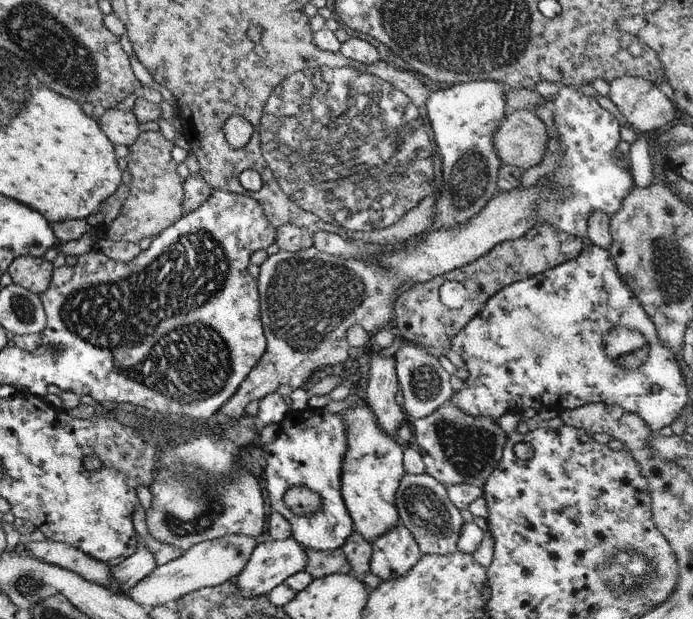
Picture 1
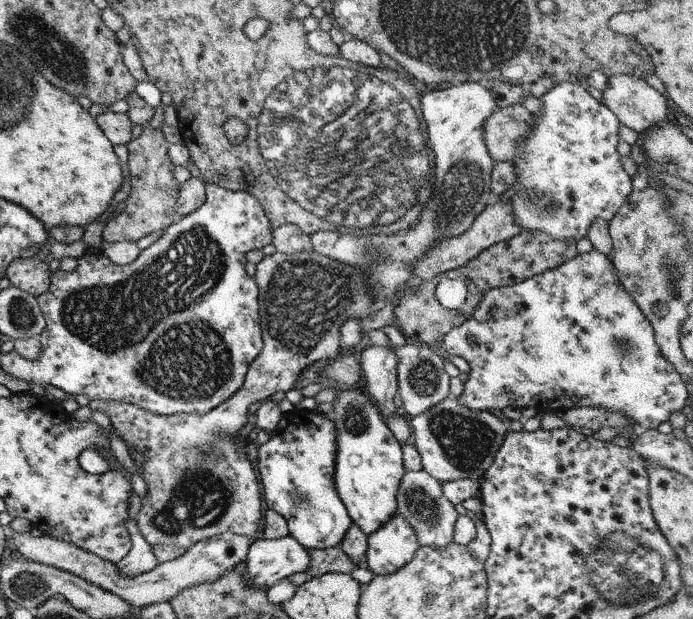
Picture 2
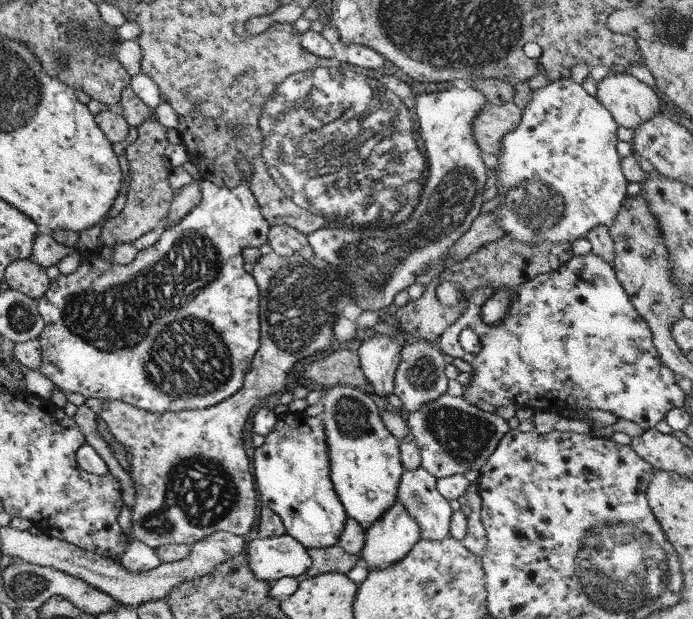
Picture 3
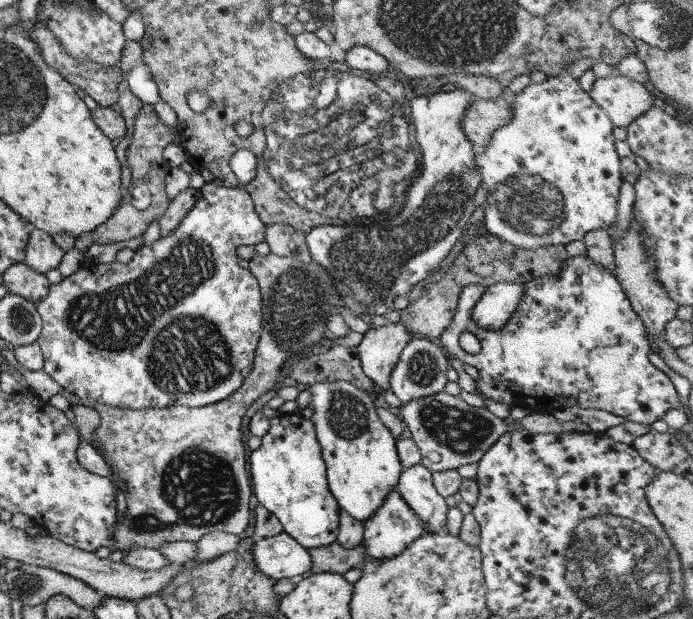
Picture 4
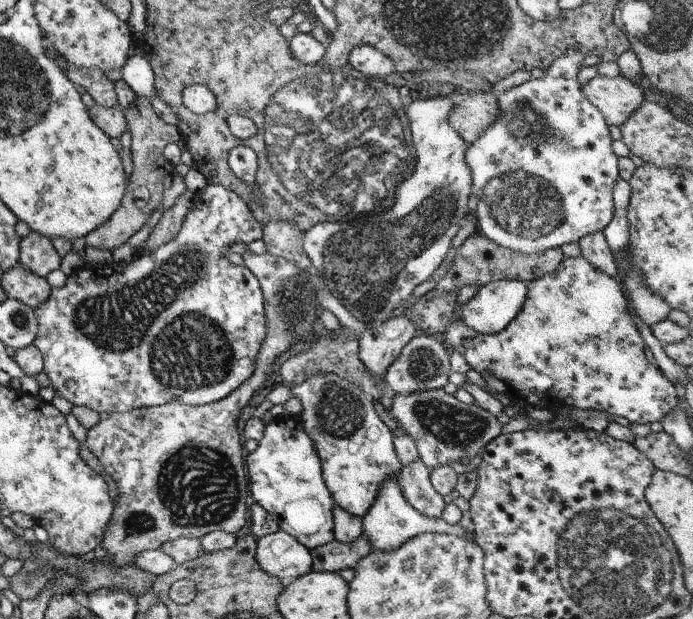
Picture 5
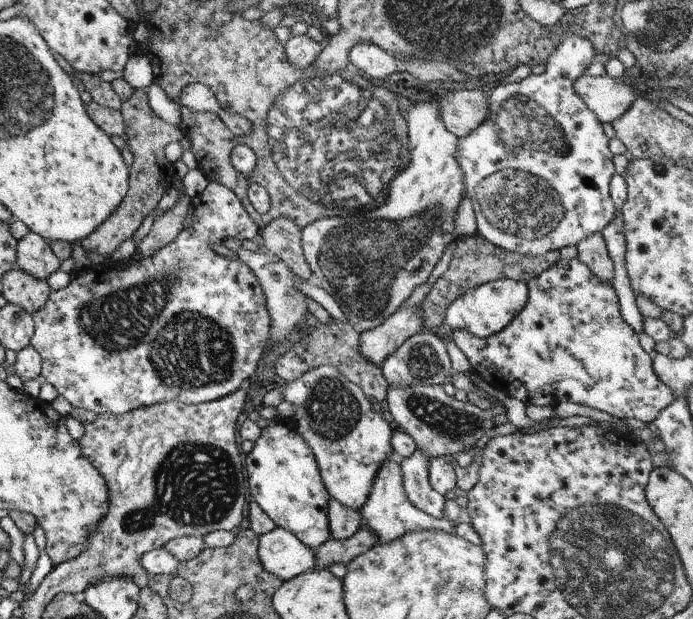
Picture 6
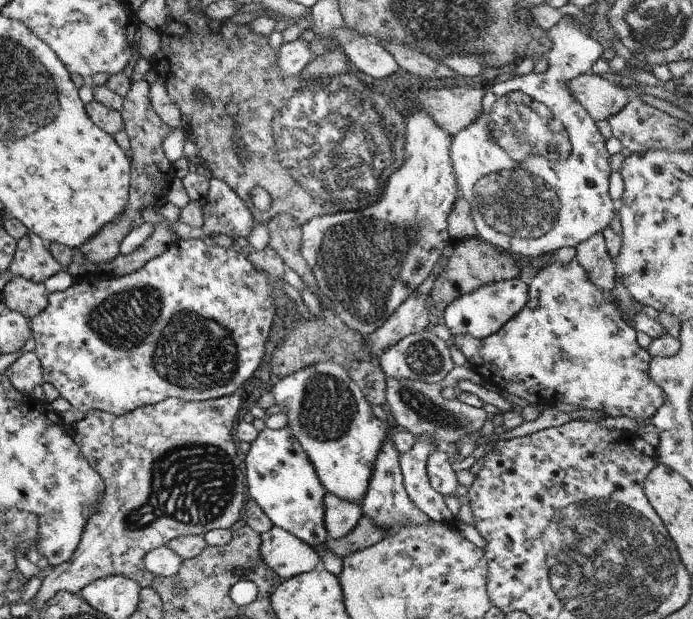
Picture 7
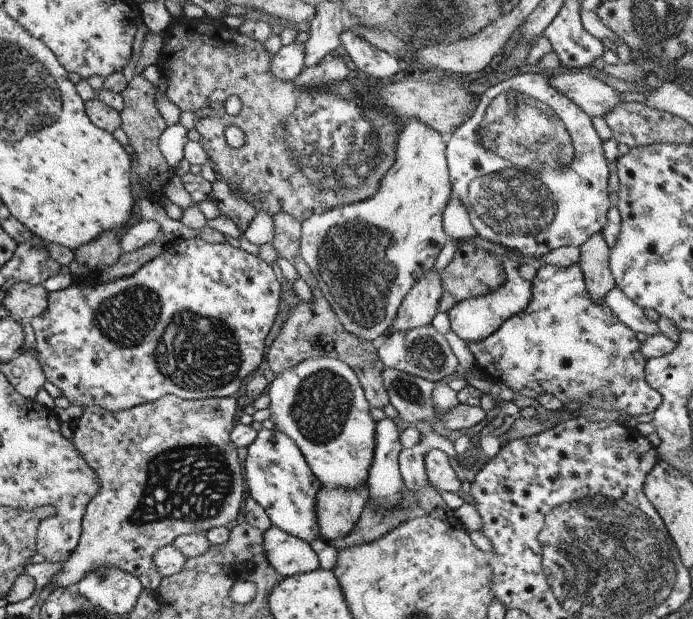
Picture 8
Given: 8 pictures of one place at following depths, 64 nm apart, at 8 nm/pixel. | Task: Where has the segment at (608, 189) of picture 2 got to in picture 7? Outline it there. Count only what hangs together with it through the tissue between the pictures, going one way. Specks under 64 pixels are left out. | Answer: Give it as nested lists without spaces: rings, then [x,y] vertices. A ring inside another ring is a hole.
[[[565,15],[555,26],[546,30],[549,40],[551,40],[551,50],[546,52],[547,69],[541,73],[532,71],[521,76],[514,76],[503,82],[488,82],[485,87],[485,96],[481,100],[481,114],[463,130],[451,137],[451,146],[449,147],[449,158],[451,158],[453,174],[457,178],[457,197],[465,198],[469,202],[471,218],[473,218],[474,227],[477,236],[485,243],[498,247],[499,250],[513,252],[514,255],[525,256],[525,259],[535,259],[537,256],[549,255],[549,252],[555,252],[559,248],[574,247],[580,242],[587,240],[595,233],[601,233],[602,230],[611,222],[613,214],[616,212],[617,202],[608,194],[608,178],[612,173],[610,168],[610,154],[605,148],[605,138],[599,134],[595,125],[595,120],[587,114],[587,111],[569,94],[567,82],[573,80],[575,76],[581,73],[589,72],[591,64],[599,58],[602,48],[599,42],[581,32],[579,23],[573,22],[571,18]]]

